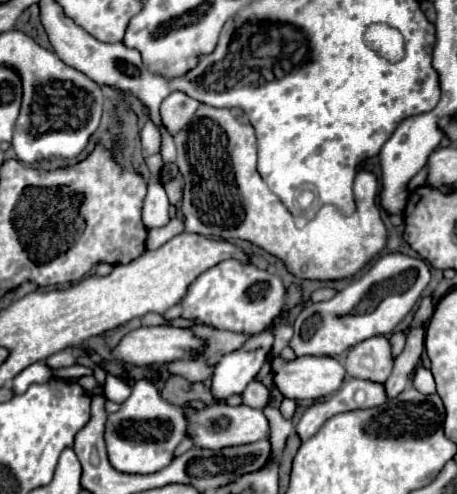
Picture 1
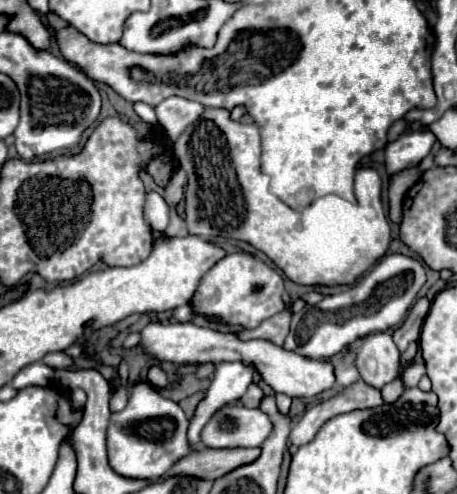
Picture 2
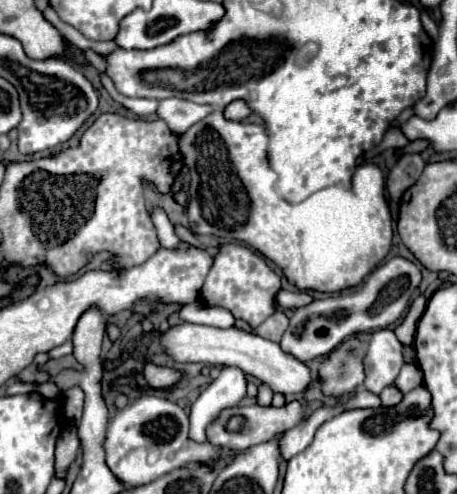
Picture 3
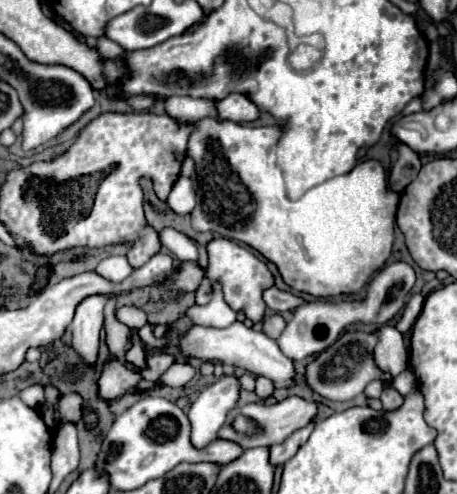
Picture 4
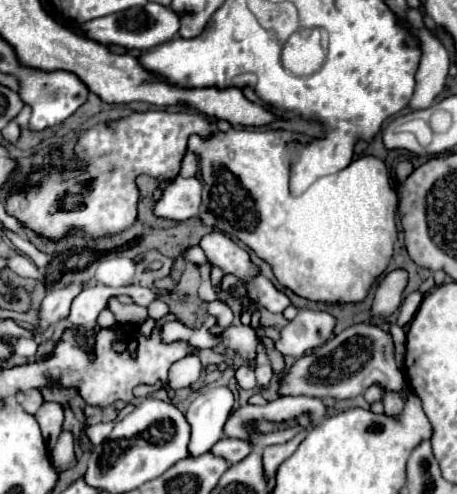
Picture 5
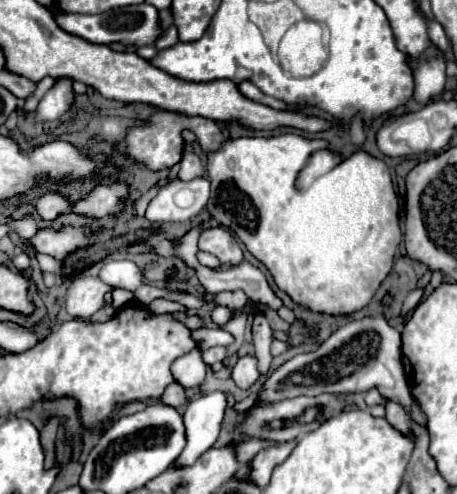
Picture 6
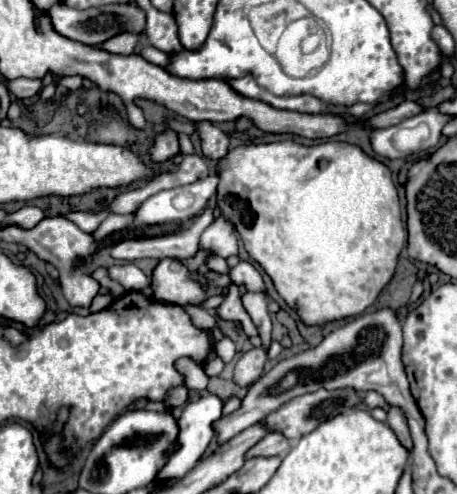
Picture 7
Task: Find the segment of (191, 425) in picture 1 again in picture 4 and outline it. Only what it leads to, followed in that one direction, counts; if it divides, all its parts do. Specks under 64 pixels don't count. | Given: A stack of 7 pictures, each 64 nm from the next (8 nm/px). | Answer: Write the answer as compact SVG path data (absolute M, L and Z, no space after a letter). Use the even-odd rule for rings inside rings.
M290 396L278 404L246 404L246 406L236 406L234 410L228 412L228 420L222 424L222 428L218 430L218 438L222 440L230 440L230 442L236 442L238 446L242 448L254 448L254 446L274 446L278 442L284 442L294 430L306 426L308 422L312 422L318 414L318 408L316 408L316 402L312 400L302 400L298 396ZM236 414L244 414L246 418L254 420L258 424L258 430L252 434L252 436L246 436L246 434L240 434L232 428L232 420Z

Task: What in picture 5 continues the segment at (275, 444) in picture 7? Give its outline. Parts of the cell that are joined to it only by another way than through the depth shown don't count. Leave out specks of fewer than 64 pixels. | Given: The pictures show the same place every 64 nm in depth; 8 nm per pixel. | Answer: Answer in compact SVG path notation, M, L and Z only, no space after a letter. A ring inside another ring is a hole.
M222 438L214 444L214 448L210 450L214 456L220 456L224 460L228 460L230 464L240 462L244 456L248 456L248 452L252 452L252 446L246 440L238 440L238 438Z

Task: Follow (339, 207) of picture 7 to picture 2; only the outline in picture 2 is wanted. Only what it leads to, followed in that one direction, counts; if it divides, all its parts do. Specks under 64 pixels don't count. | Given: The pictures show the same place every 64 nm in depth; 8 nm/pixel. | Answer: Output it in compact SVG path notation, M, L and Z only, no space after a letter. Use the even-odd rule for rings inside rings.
M206 108L196 124L190 124L176 140L176 160L188 176L186 184L186 224L188 232L210 238L232 238L250 242L254 248L264 252L284 274L298 284L312 286L338 286L352 284L362 276L378 258L382 258L390 244L390 226L384 216L380 202L382 182L376 170L360 168L354 178L356 204L340 200L338 196L324 196L314 200L304 210L288 208L280 198L276 198L268 188L268 176L260 172L260 134L254 124L234 122L230 112L224 108Z

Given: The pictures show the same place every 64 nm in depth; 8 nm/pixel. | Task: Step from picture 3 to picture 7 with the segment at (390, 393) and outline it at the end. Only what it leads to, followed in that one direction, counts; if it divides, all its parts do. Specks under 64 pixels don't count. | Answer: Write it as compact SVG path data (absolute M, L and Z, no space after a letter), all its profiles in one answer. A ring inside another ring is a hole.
M390 406L390 410L388 410L388 426L396 432L398 440L404 440L402 444L412 444L408 424L406 424L406 416L404 416L404 412L400 408Z

